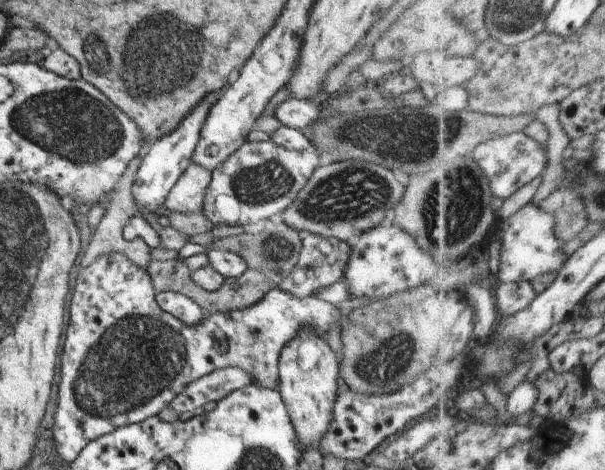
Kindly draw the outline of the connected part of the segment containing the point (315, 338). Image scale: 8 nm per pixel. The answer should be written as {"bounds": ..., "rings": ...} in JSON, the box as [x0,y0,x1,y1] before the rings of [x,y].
{"bounds":[279,328,340,453],"rings":[[[302,328],[282,348],[279,357],[279,392],[295,427],[302,453],[308,445],[319,447],[319,441],[330,423],[340,377],[337,356],[326,338],[310,328]]]}

